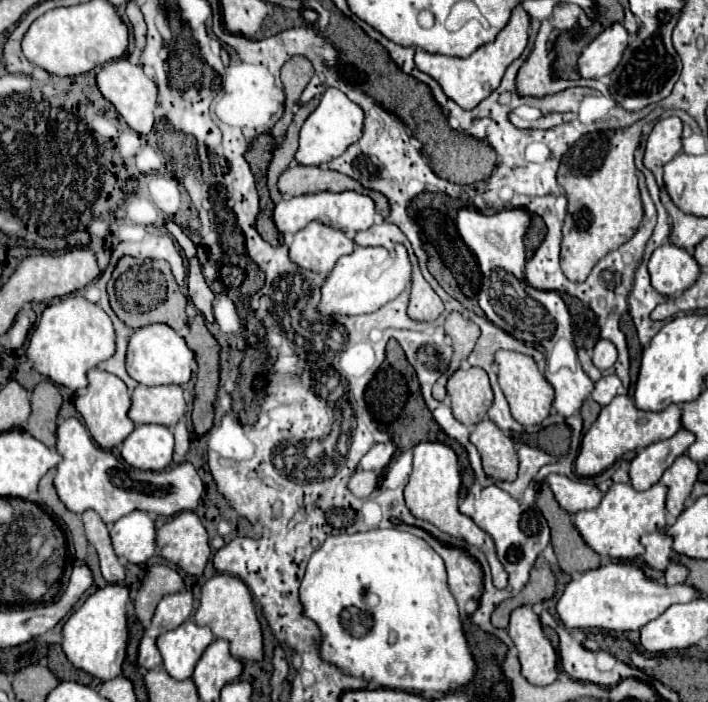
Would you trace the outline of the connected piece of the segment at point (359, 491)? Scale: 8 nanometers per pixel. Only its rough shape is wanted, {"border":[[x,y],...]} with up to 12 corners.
{"border":[[357,469],[349,479],[355,497],[369,497],[377,487],[377,473]]}

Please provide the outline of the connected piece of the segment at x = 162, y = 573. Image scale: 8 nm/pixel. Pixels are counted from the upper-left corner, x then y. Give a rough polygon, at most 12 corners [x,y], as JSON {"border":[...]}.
{"border":[[153,565],[135,597],[135,615],[147,627],[157,603],[185,587],[167,565]]}

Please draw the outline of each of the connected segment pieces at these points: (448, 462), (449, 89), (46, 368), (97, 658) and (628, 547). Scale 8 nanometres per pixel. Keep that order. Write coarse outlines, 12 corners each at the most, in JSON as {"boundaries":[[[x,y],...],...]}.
{"boundaries":[[[437,441],[413,447],[409,511],[485,551],[493,585],[507,571],[489,533],[457,507],[457,455]],[[521,5],[493,43],[469,57],[415,51],[463,109],[495,91],[525,51],[529,15]],[[85,297],[43,311],[27,357],[77,391],[113,357],[109,315]],[[127,585],[97,589],[63,625],[67,659],[101,681],[127,655]],[[613,485],[573,523],[609,559],[645,553],[641,535],[665,529],[667,487]]]}

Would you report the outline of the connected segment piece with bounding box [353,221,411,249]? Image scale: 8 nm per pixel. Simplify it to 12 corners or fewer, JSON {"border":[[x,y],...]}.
{"border":[[387,221],[357,231],[357,245],[393,245],[411,243],[401,229]]}

